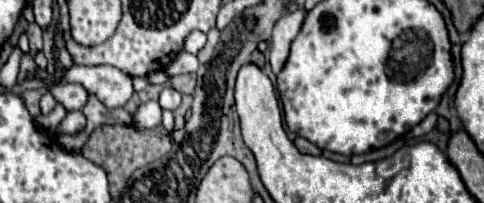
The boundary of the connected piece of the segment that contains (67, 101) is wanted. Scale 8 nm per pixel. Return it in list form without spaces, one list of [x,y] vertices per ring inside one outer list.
[[[78,83],[58,85],[58,87],[52,87],[50,91],[52,91],[54,99],[66,109],[66,113],[82,109],[86,105],[86,99],[88,99],[88,91]]]

